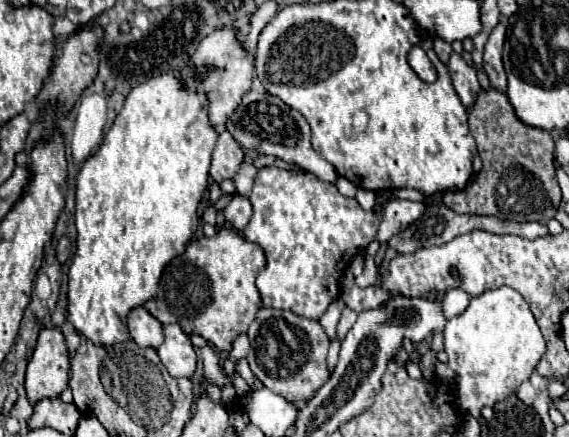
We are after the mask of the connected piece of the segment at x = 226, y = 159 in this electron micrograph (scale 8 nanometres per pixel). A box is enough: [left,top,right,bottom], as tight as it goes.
[209,130,243,182]

